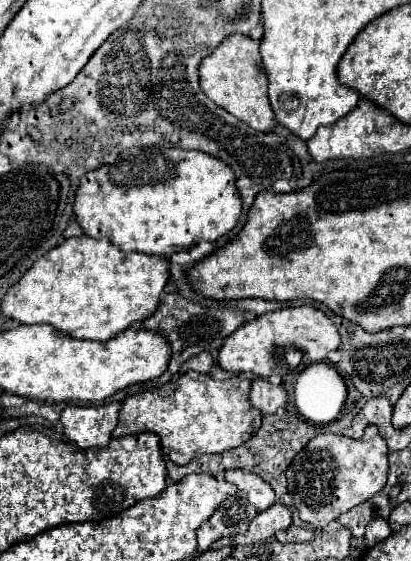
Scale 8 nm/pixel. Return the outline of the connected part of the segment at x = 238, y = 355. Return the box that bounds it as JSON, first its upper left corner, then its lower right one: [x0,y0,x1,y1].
[217,305,341,379]

